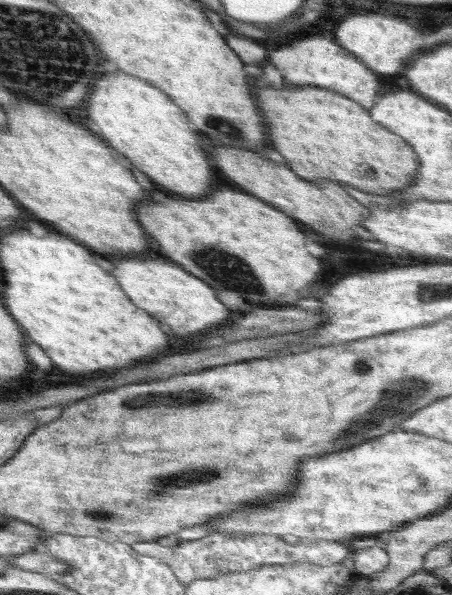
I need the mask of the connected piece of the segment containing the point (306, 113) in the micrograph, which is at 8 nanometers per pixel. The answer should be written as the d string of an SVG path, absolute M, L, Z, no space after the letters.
M266 87L258 91L258 105L266 117L270 139L274 149L286 158L296 175L310 182L321 183L322 179L344 183L354 189L360 189L370 195L390 195L404 187L410 187L416 179L416 171L420 169L418 155L414 149L398 135L390 133L386 127L374 123L370 113L340 93L319 87L302 87L302 89L274 89Z

